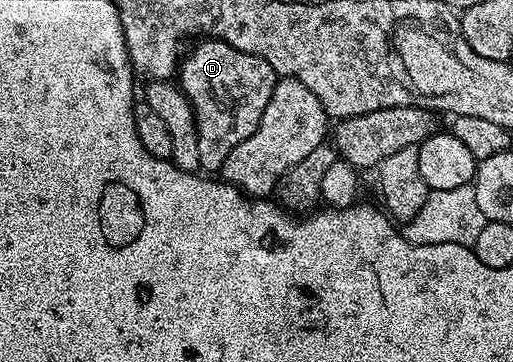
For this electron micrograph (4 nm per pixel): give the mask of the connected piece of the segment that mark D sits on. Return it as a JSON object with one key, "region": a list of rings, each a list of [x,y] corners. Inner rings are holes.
{"region":[[[202,37],[194,45],[191,51],[189,48],[185,52],[176,79],[196,117],[200,168],[206,173],[218,173],[224,161],[228,161],[228,153],[232,153],[240,141],[248,141],[248,137],[258,131],[260,117],[264,117],[264,109],[268,109],[272,97],[276,76],[268,61],[244,53],[223,39]]]}

